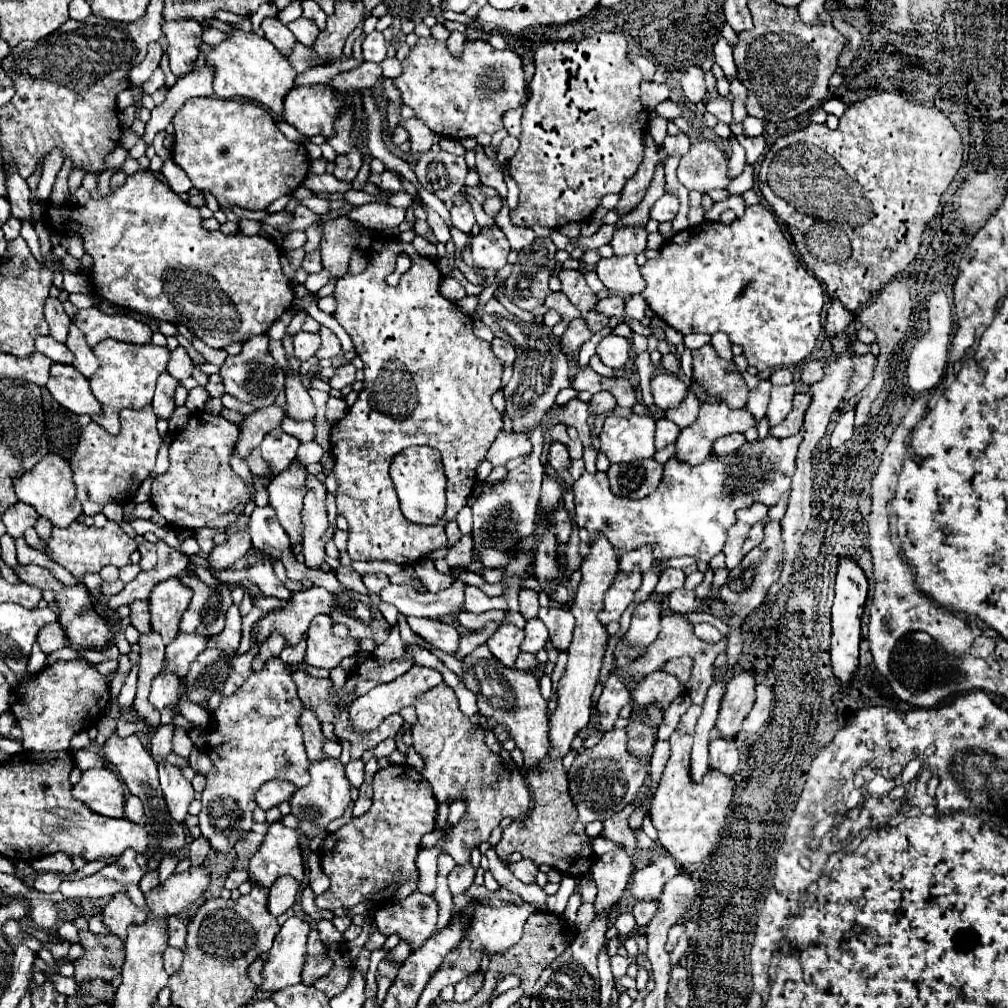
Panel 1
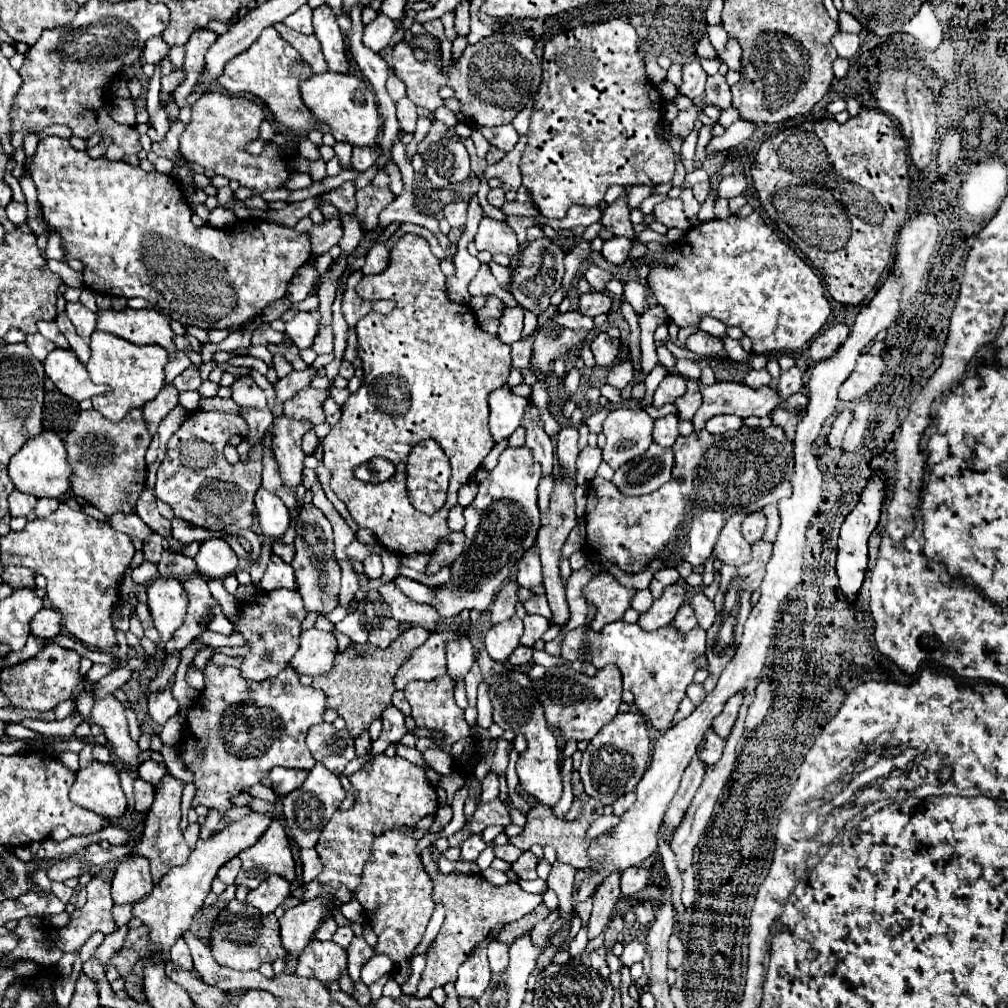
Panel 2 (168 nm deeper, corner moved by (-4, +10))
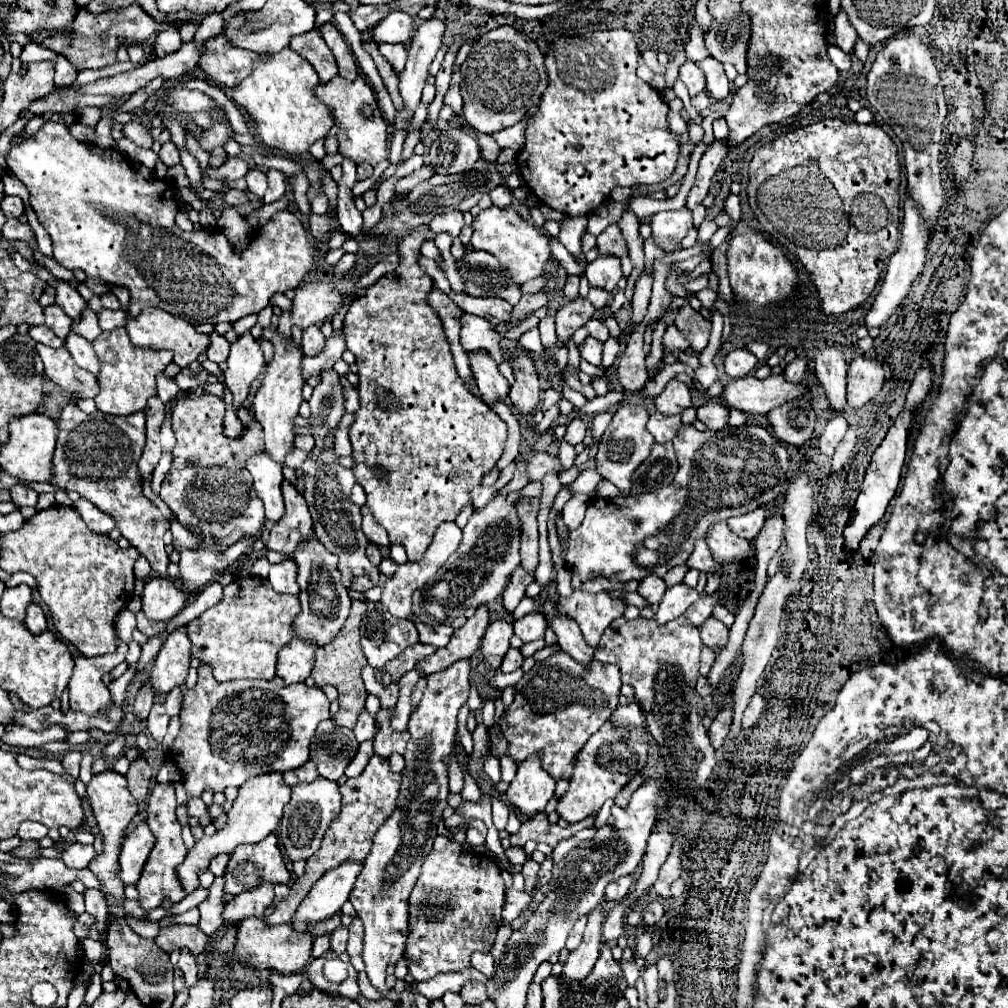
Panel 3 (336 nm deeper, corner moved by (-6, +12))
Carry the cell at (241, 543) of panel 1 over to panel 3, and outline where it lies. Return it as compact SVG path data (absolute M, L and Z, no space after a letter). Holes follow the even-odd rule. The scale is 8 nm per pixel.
M240 540L226 548L226 552L218 552L218 548L180 548L180 578L184 584L182 590L196 592L208 582L220 580L226 568L232 566L240 556L244 556L248 546L248 540Z

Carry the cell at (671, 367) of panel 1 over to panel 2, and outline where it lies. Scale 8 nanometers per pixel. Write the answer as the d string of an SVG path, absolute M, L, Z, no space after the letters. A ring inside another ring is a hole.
M678 360L676 362L676 370L678 370L678 374L680 376L684 376L686 380L700 380L700 376L702 376L702 370L700 370L700 366L696 364L696 362L692 362L692 360Z

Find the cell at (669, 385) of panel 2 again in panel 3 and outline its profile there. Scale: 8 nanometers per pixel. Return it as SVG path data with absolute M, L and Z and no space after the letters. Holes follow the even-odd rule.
M670 380L662 394L654 398L654 406L662 414L680 414L684 408L692 406L688 386L678 380Z

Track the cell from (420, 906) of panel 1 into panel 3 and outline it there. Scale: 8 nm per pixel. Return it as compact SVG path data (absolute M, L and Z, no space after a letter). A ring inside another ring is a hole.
M458 660L450 668L442 670L440 674L428 676L428 688L424 692L424 698L420 700L420 706L412 712L408 732L412 734L412 742L406 746L406 772L402 778L402 788L400 788L400 802L394 814L378 828L374 836L374 844L370 854L364 860L364 868L354 884L354 890L350 894L350 902L358 914L358 918L364 924L364 962L366 962L366 974L382 994L388 990L384 978L386 978L386 966L390 962L398 962L404 956L406 940L408 940L408 898L410 892L418 880L418 872L430 854L430 848L436 838L436 826L438 820L442 820L442 812L448 806L446 796L448 796L448 774L446 774L446 764L444 758L452 754L452 746L456 740L456 716L460 706L468 700L468 688L470 688L470 660Z

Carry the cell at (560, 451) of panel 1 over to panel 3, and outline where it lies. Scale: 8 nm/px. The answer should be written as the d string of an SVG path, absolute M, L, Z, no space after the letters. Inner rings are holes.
M574 418L570 424L568 424L568 430L566 430L566 436L564 440L572 446L576 446L578 442L582 442L586 436L586 424L580 420L580 418Z

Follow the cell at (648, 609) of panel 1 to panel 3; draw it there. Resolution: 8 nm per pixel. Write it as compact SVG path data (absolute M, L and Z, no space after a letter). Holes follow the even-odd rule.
M676 584L672 588L666 590L666 596L662 598L658 610L656 610L656 624L664 626L666 622L682 616L686 612L686 608L698 600L698 592L686 584Z

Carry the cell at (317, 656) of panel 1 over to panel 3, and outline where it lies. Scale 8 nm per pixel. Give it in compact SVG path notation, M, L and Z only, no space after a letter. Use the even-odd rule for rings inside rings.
M290 640L278 654L278 676L284 678L286 684L304 682L314 668L314 644L306 644L304 640Z

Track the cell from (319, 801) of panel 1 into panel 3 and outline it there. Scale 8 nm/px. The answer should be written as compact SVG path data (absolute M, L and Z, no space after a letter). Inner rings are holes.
M318 776L310 784L298 784L292 788L292 798L284 808L284 816L278 828L278 840L280 846L286 850L288 858L294 860L308 860L312 854L318 852L320 840L330 826L330 822L338 816L340 812L340 790L338 784L332 780L326 780Z

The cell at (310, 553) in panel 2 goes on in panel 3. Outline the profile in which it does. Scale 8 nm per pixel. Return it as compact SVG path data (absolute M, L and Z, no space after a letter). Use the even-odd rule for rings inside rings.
M314 532L314 540L306 540L306 544L302 544L298 552L294 552L294 562L298 566L298 586L302 602L302 610L294 620L294 632L298 638L314 640L318 646L330 644L348 618L352 604L348 590L342 588L342 576L338 576L338 568L334 568L338 558L332 552L326 552L324 544L320 544Z

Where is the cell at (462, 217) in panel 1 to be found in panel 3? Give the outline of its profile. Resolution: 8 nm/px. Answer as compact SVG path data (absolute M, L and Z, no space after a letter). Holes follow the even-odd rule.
M448 212L448 214L442 214L442 216L436 216L432 222L430 222L430 230L432 232L450 232L454 238L460 234L464 226L464 218L462 218L462 212Z

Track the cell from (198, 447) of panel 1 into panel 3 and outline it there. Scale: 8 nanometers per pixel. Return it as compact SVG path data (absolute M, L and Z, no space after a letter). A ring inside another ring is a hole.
M204 394L202 398L194 398L194 400L192 400L192 398L180 398L178 404L176 404L176 408L174 408L174 412L172 412L172 430L174 430L174 434L176 434L176 448L172 450L172 468L170 468L170 472L166 474L166 478L164 478L164 482L162 482L160 498L162 498L162 500L168 504L168 508L176 514L178 522L180 522L182 526L186 526L188 530L198 532L198 534L204 536L204 544L202 544L200 548L204 548L204 546L220 546L220 548L224 550L226 546L238 542L238 540L240 540L242 536L246 536L246 534L258 538L260 532L262 532L262 528L264 528L264 508L262 508L262 502L258 500L258 496L256 496L256 492L254 492L254 488L252 488L250 472L248 472L248 468L246 468L246 460L248 460L250 456L256 456L258 452L264 452L262 426L260 426L256 420L252 420L250 426L244 428L242 436L238 436L238 438L228 438L228 436L224 436L224 416L226 416L226 410L228 410L228 406L226 406L226 402L224 402L222 398L212 396L212 394Z

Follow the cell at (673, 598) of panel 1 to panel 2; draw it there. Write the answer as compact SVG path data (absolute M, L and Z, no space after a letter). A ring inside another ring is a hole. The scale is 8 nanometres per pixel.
M698 592L698 594L692 596L690 604L694 606L694 612L696 612L696 618L698 618L698 626L700 626L702 630L708 630L708 628L714 624L714 620L716 620L714 602L708 600L702 592Z

